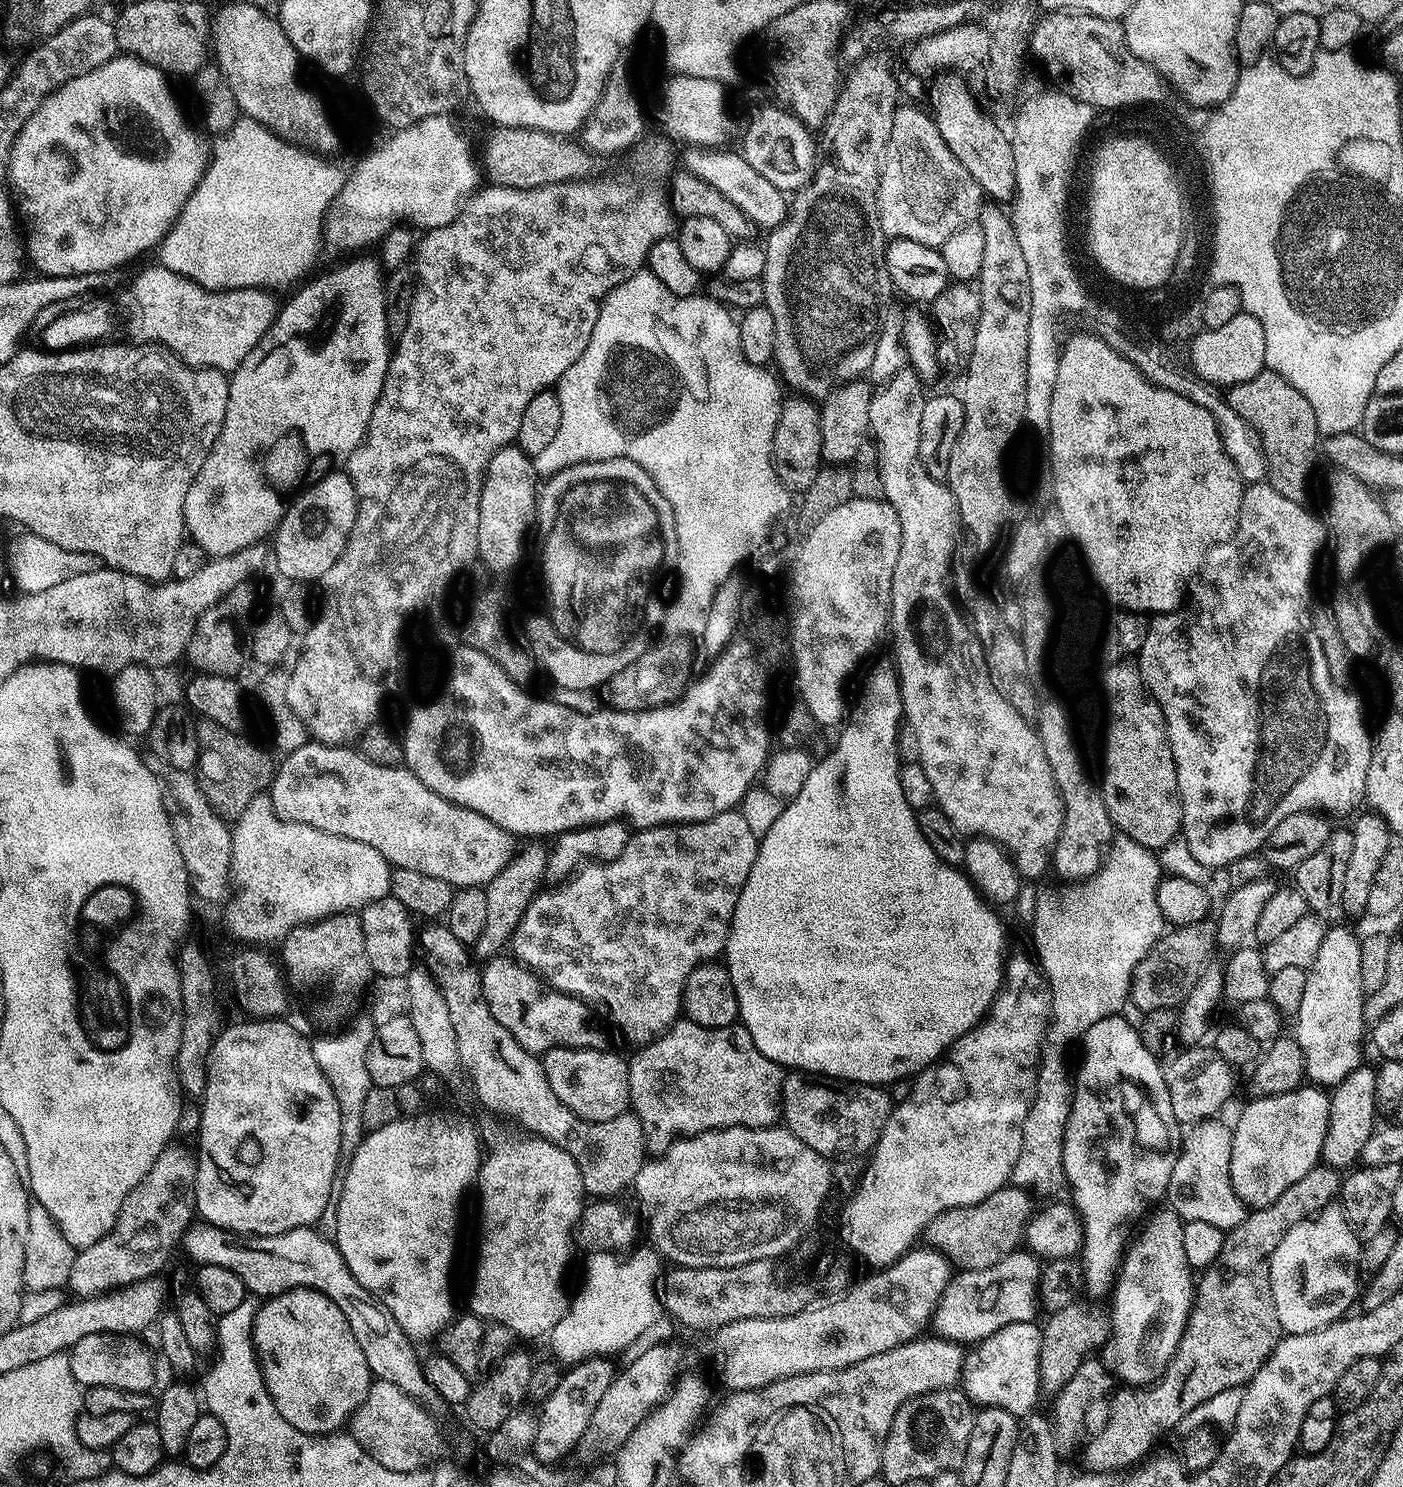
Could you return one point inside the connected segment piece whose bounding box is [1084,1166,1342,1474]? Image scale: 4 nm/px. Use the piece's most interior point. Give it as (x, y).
(1233, 1327)

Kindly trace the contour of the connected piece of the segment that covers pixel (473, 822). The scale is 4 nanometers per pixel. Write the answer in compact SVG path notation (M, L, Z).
M307 742L300 749L287 753L283 757L282 760L284 761L281 764L279 761L270 785L270 795L274 810L280 815L281 820L293 820L299 824L314 826L318 830L326 830L330 834L338 834L342 838L366 842L366 846L374 846L374 850L378 850L378 854L385 856L389 865L397 868L405 868L406 870L418 870L422 874L430 874L433 878L442 878L442 882L461 888L486 886L506 865L512 863L513 856L518 852L518 845L516 846L518 840L512 833L507 832L505 828L498 826L494 822L490 822L490 818L486 818L474 810L463 808L461 804L450 803L449 800L442 798L434 790L427 788L407 767L387 768L386 766L374 766L374 762L370 762L365 756L360 755L359 751L352 749L351 752L350 749L351 747L348 746L333 746L319 742Z

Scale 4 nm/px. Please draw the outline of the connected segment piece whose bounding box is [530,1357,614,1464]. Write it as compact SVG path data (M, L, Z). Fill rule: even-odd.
M595 1357L573 1365L561 1375L558 1386L539 1407L540 1416L535 1421L530 1454L538 1463L554 1464L579 1445L593 1416L593 1406L602 1398L613 1380L614 1367L610 1363L612 1362L609 1359Z

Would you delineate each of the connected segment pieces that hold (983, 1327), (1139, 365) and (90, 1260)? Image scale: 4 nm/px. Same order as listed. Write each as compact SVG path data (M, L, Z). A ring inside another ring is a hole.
M1027 1250L1011 1252L994 1266L986 1266L986 1270L957 1271L936 1301L936 1309L930 1319L931 1327L936 1327L935 1335L955 1340L961 1346L972 1346L990 1338L990 1334L1002 1330L1002 1326L1007 1324L1035 1321L1041 1271L1037 1257Z
M1118 338L1114 340L1116 351L1121 352L1129 362L1135 366L1137 370L1154 386L1165 388L1166 390L1174 390L1174 394L1182 394L1186 398L1190 398L1190 402L1195 402L1197 406L1202 406L1202 410L1210 410L1210 414L1216 423L1216 429L1220 435L1222 446L1226 450L1226 454L1230 454L1230 458L1234 462L1234 466L1238 466L1238 474L1242 477L1245 485L1261 483L1267 477L1268 471L1264 462L1264 452L1261 451L1259 443L1254 439L1254 433L1242 417L1228 405L1227 399L1222 395L1221 389L1215 384L1207 384L1205 380L1197 378L1195 375L1189 374L1187 371L1179 372L1176 368L1171 368L1168 364L1163 364L1160 360L1155 360L1148 353L1147 347L1141 346L1136 340L1127 340L1126 338Z
M166 1146L154 1166L130 1190L114 1226L94 1246L77 1251L76 1261L67 1282L77 1297L99 1296L113 1288L122 1288L151 1276L163 1273L164 1263L172 1251L177 1251L184 1232L193 1223L196 1212L197 1157L184 1148Z

